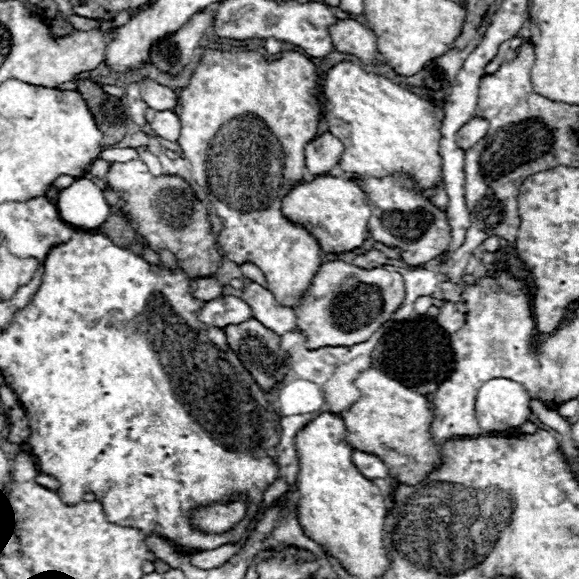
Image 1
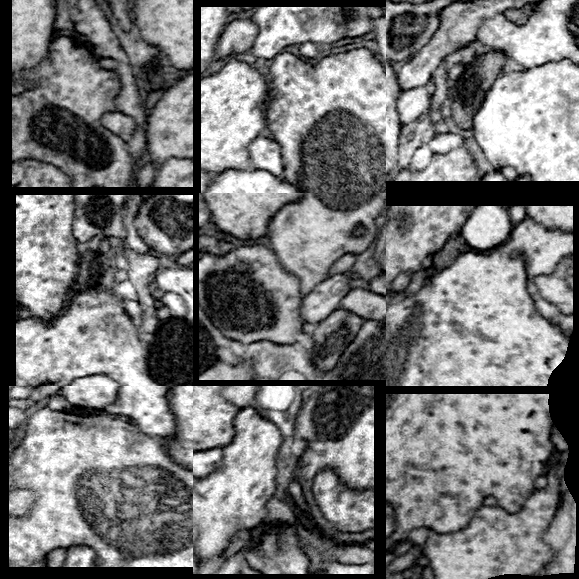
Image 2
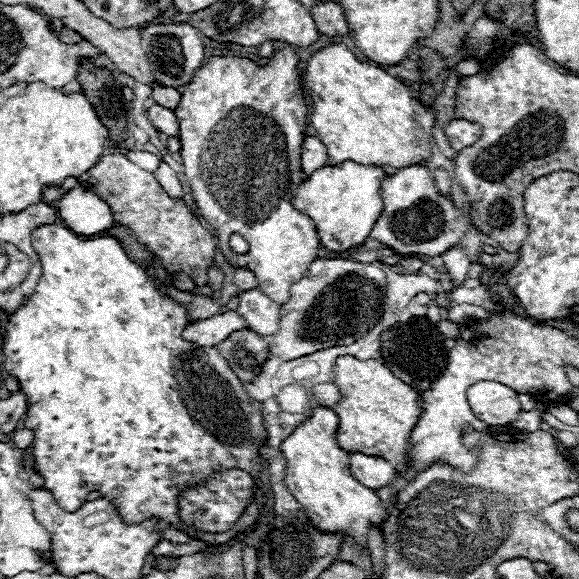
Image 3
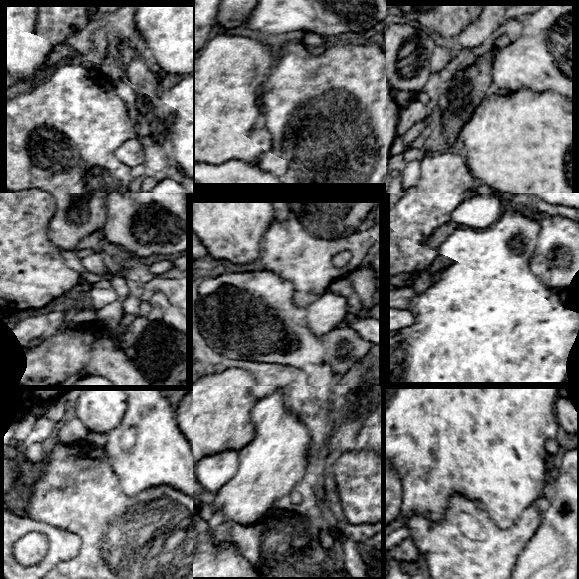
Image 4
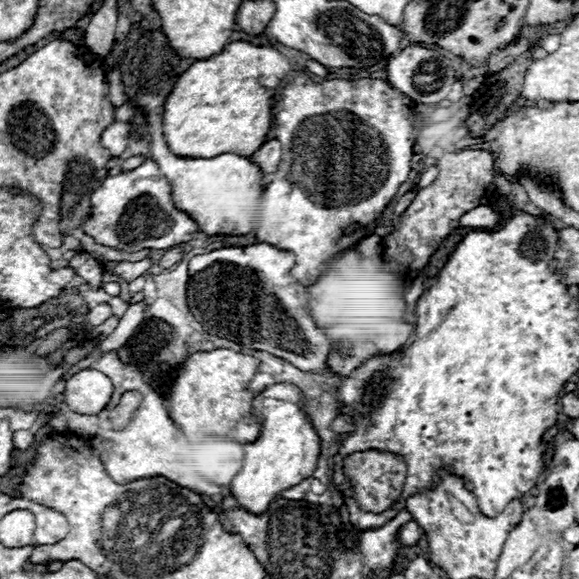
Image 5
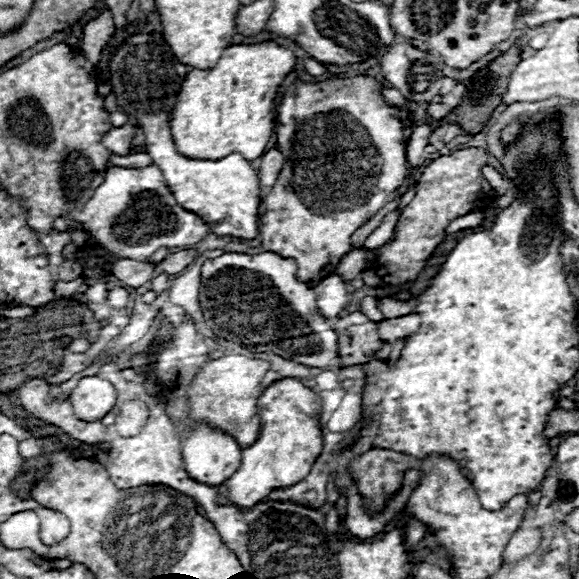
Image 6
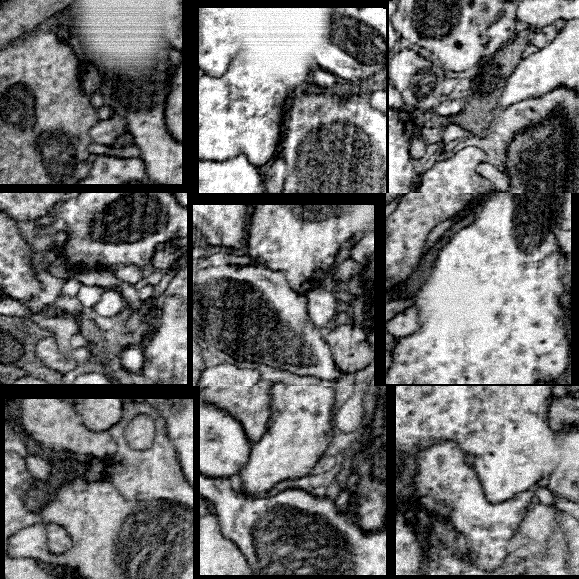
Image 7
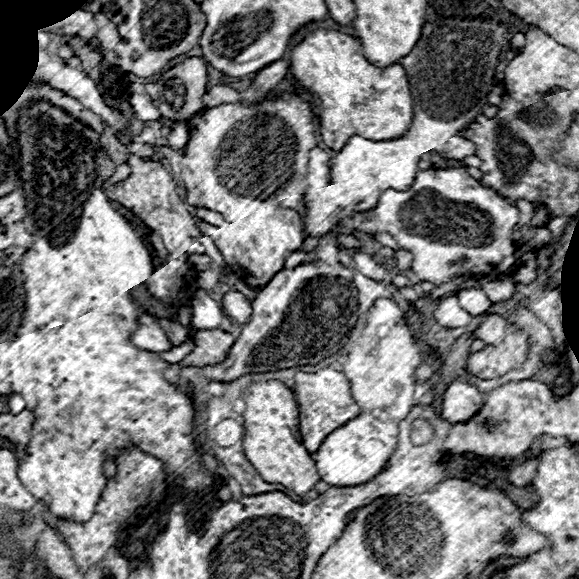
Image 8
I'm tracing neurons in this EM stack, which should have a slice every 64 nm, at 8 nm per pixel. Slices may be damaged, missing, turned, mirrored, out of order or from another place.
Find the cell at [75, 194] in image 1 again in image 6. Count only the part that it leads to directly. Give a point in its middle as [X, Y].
[472, 220]

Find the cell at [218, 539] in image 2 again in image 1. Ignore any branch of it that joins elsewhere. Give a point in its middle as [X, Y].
[343, 511]

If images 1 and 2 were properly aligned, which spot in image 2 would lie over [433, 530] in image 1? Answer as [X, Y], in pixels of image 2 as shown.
[152, 511]

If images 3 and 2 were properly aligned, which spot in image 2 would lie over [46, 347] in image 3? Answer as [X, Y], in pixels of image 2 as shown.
[536, 360]

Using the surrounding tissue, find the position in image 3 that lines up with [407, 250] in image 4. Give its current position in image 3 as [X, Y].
[184, 250]

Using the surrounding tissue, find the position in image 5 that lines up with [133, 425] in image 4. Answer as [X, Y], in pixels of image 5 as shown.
[117, 410]

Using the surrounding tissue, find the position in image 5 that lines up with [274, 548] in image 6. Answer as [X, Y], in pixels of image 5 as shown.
[285, 539]

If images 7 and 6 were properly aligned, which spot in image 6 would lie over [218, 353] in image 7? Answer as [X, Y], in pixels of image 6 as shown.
[230, 342]

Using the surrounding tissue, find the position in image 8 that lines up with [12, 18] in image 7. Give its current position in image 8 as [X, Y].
[567, 27]

